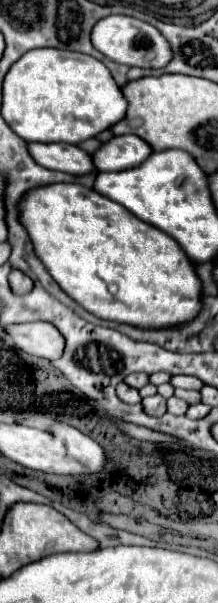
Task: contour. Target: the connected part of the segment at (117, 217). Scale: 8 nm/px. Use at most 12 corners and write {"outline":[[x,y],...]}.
{"outline":[[50,184],[20,222],[102,320],[188,322],[180,244],[92,188]]}

